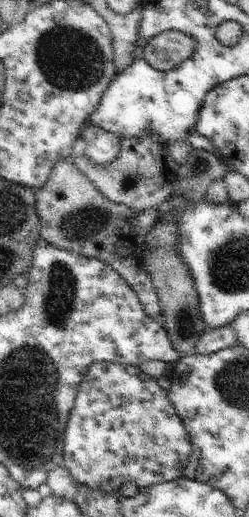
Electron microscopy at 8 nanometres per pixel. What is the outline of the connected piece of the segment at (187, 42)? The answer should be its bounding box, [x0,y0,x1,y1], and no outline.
[145,31,196,71]

